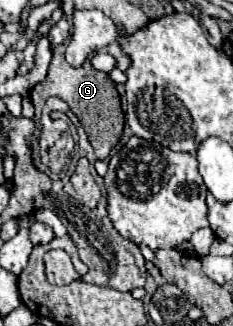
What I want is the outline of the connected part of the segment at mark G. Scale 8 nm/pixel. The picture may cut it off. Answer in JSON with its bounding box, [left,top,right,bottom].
[31,36,125,160]

